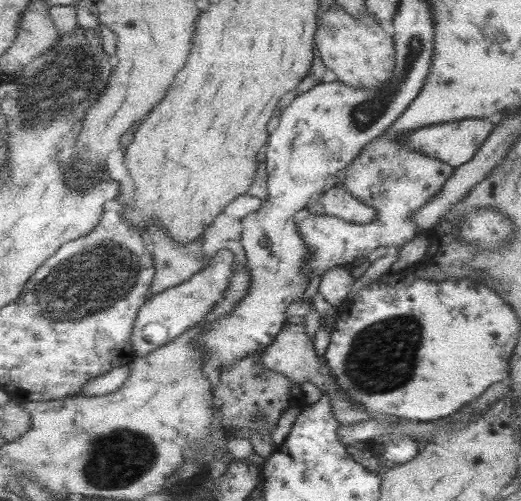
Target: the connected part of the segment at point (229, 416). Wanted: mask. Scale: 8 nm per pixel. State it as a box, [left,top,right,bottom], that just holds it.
[215,349,308,439]

